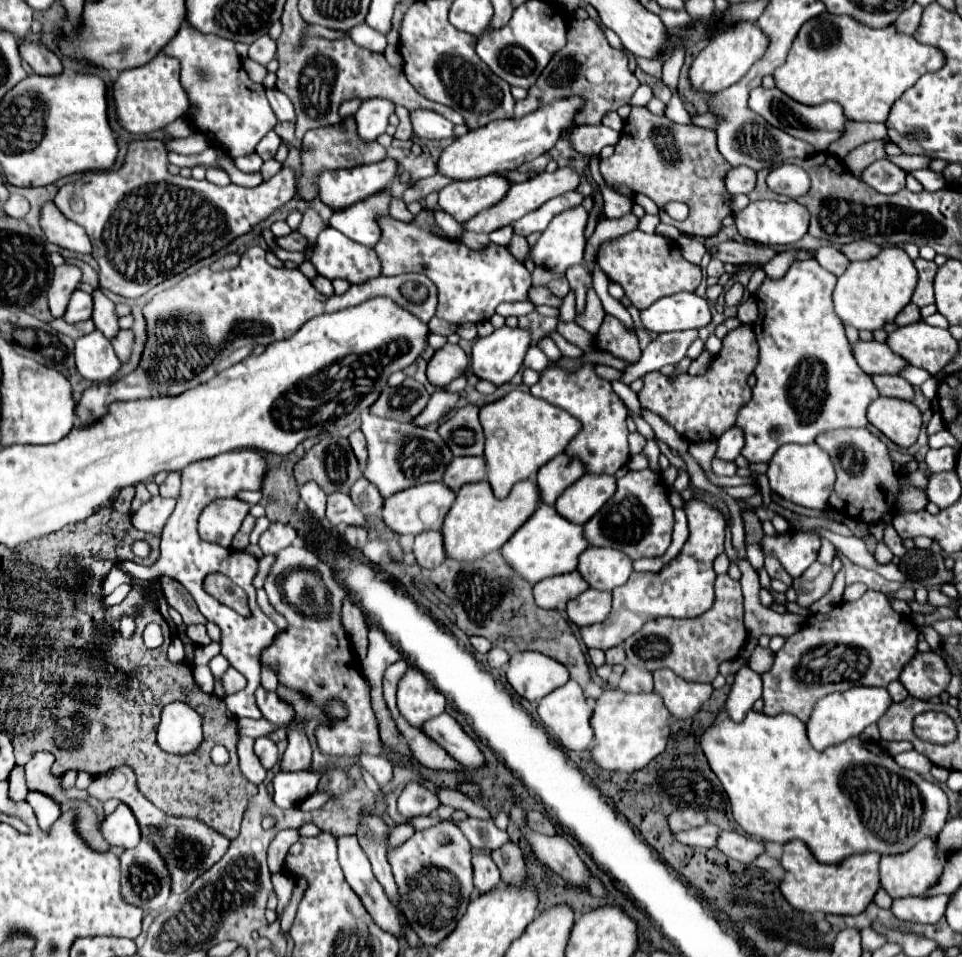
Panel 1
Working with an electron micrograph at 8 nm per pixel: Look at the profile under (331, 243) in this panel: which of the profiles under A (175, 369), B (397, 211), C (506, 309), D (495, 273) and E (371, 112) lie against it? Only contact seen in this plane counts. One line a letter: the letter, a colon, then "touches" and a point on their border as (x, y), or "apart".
A: touches (366, 280)
B: apart
C: apart
D: touches (379, 258)
E: apart

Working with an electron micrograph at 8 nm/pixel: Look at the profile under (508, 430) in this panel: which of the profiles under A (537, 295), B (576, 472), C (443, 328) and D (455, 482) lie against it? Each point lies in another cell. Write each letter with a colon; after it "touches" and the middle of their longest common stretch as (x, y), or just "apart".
A: apart
B: touches (547, 462)
C: apart
D: touches (485, 466)

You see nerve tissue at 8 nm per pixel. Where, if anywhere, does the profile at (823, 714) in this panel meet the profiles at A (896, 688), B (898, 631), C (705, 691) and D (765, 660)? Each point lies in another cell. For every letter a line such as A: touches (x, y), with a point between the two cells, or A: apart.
A: touches (889, 694)
B: touches (841, 691)
C: apart
D: apart

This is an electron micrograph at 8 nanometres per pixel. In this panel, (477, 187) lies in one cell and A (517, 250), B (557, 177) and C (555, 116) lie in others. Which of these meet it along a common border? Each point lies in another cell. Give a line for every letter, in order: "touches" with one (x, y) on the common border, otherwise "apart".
A: apart
B: touches (489, 207)
C: touches (479, 177)

